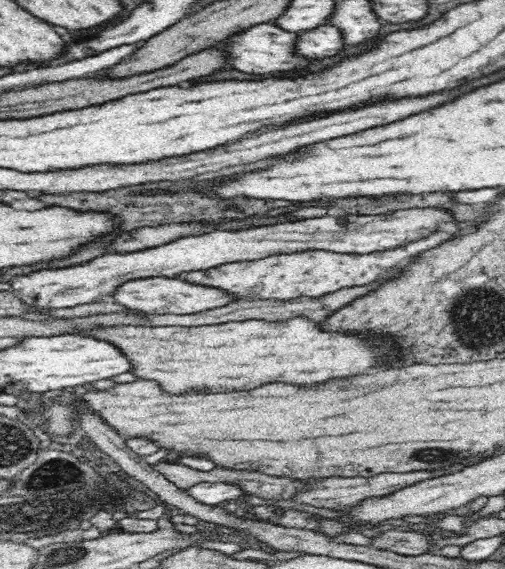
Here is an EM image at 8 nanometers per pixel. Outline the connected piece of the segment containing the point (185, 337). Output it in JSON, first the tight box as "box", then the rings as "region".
{"box":[80,318,372,394],"region":[[[290,318],[290,320],[244,320],[240,322],[232,321],[226,322],[224,324],[213,324],[207,326],[200,327],[182,327],[182,326],[118,326],[116,328],[96,328],[96,330],[87,330],[81,331],[80,333],[83,336],[92,336],[97,338],[97,340],[103,340],[109,342],[114,346],[117,346],[125,354],[127,360],[131,363],[132,368],[134,368],[134,372],[132,374],[136,374],[138,378],[142,378],[144,380],[152,380],[160,382],[160,388],[166,390],[166,392],[170,392],[170,394],[180,394],[180,392],[188,392],[188,390],[207,390],[207,392],[226,392],[226,390],[252,390],[252,388],[258,388],[258,386],[262,386],[262,384],[270,384],[270,382],[300,382],[300,386],[312,386],[312,382],[328,382],[328,380],[332,380],[332,378],[348,378],[348,374],[360,374],[360,370],[368,370],[368,368],[372,368],[372,350],[368,348],[368,346],[364,346],[364,342],[356,342],[356,338],[340,338],[340,334],[320,334],[320,326],[318,324],[314,324],[313,320],[308,320],[308,318]]]}

